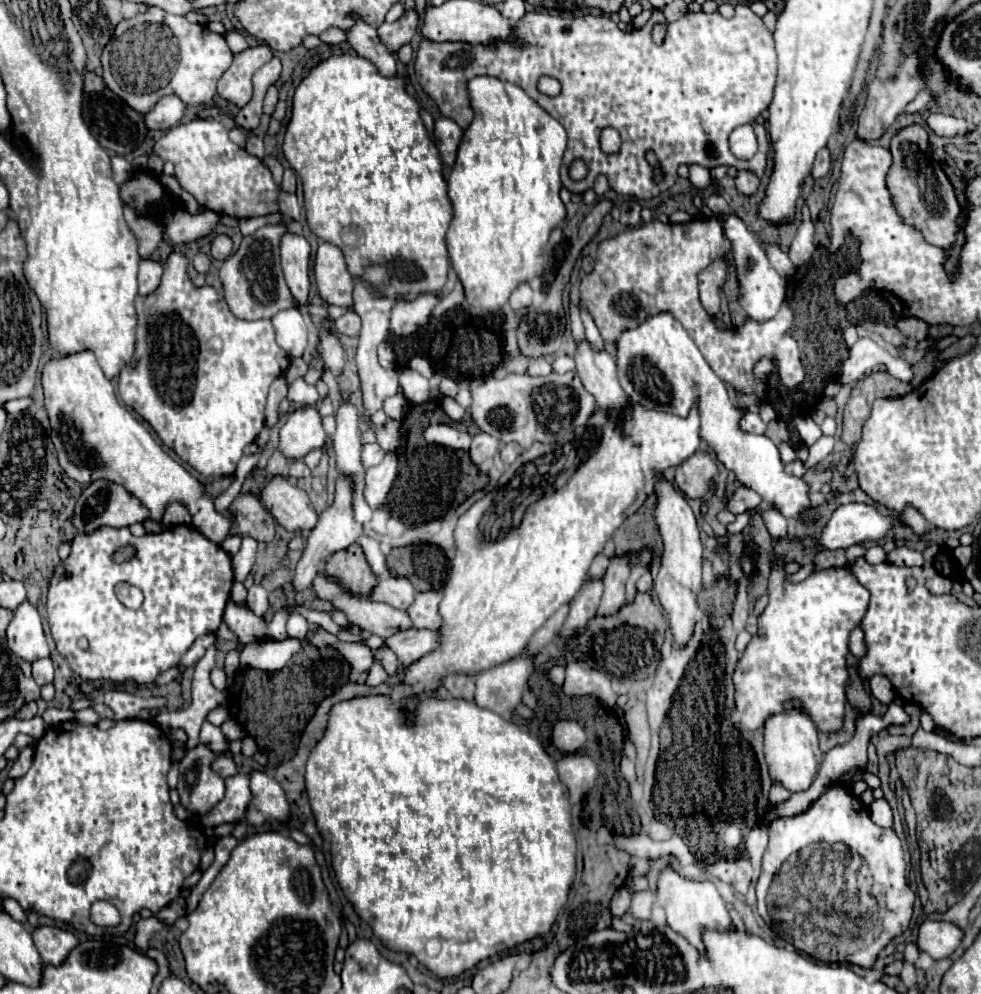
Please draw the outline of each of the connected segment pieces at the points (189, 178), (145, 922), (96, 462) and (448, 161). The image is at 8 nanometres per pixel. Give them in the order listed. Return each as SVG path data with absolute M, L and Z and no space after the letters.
M192 120L184 122L168 134L164 134L156 144L154 152L164 160L172 162L176 168L176 180L190 192L200 206L214 210L222 216L232 218L254 218L278 212L278 186L272 180L272 172L240 146L236 146L224 126L216 120Z
M156 915L147 919L140 919L136 924L134 944L137 950L145 952L149 948L149 939L153 934L164 928Z
M86 350L86 352L72 354L64 360L50 360L42 370L42 386L44 386L46 410L48 410L50 428L52 428L50 438L56 446L56 454L62 470L72 480L80 484L90 484L94 480L108 480L108 482L120 484L150 510L150 516L154 520L162 520L168 504L180 502L190 512L194 528L198 528L198 532L202 532L206 538L210 538L216 544L222 544L226 540L234 524L234 516L218 512L214 506L214 498L206 492L206 486L200 480L196 480L188 470L184 470L184 466L174 462L174 458L156 444L152 434L122 404L118 404L114 386L104 376L92 352Z
M438 118L436 120L436 124L434 124L434 140L436 140L436 146L440 150L442 162L446 166L454 164L462 134L464 134L462 128L454 120L450 120L450 118Z

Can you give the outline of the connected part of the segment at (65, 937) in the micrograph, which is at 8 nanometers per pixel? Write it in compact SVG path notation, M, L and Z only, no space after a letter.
M56 926L36 928L32 932L32 938L42 956L42 962L54 966L62 964L62 960L66 960L66 956L70 954L70 948L78 946L78 940L68 930L60 930Z

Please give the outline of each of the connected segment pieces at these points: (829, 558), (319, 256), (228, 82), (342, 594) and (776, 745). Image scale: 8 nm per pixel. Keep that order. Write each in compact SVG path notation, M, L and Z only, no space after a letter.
M840 550L820 552L814 558L814 564L816 564L816 570L826 570L826 568L832 568L832 566L840 566Z
M322 242L314 260L314 278L318 284L318 294L324 302L334 306L352 308L354 280L348 274L342 252L328 242Z
M268 46L246 48L244 52L234 56L232 66L224 72L218 82L218 94L236 104L238 108L246 106L252 98L252 74L272 58L272 50Z
M320 572L320 574L316 576L316 580L312 582L312 592L314 592L314 596L316 596L318 600L328 600L336 610L344 612L346 618L348 618L352 624L356 624L356 626L360 626L362 630L368 630L368 632L372 632L372 634L376 634L376 636L380 636L380 638L388 638L388 636L392 636L392 634L398 632L398 630L412 628L412 622L410 622L410 618L406 616L406 612L396 610L396 608L392 608L390 604L374 602L374 600L370 600L370 598L358 594L358 592L344 590L340 584L328 580L328 576L326 576L324 572Z
M788 704L786 712L768 718L764 728L764 758L772 782L784 786L786 790L802 792L808 790L818 776L824 752L818 746L818 732L808 714L804 714L796 704Z

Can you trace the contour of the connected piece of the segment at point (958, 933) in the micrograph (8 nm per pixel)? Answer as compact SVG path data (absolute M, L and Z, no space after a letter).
M926 920L918 930L918 948L928 952L934 960L948 958L962 942L964 930L952 922Z

